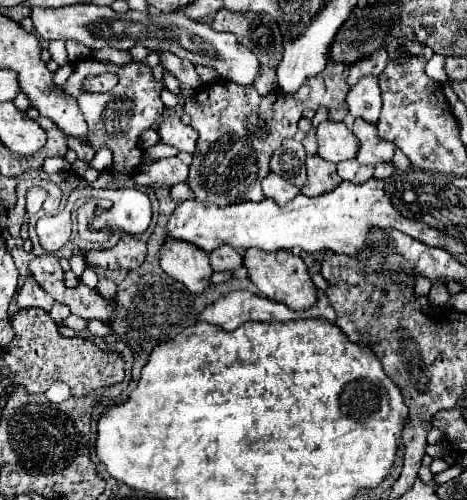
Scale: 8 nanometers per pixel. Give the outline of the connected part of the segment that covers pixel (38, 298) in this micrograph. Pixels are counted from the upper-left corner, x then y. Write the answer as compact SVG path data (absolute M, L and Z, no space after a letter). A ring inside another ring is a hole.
M26 279L26 283L22 285L22 289L16 295L16 307L18 309L30 309L30 307L52 307L54 299L50 299L46 295L46 291L42 291L42 287L38 283L30 279Z

